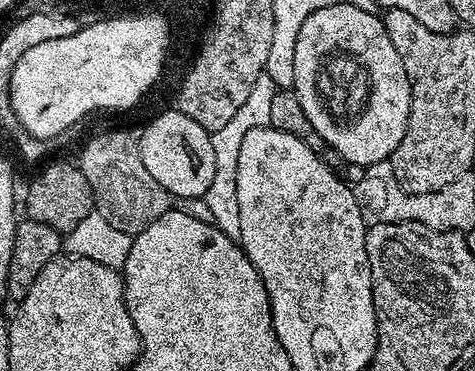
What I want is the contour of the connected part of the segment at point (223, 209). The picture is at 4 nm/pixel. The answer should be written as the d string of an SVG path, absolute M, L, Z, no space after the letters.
M267 74L257 77L257 81L253 81L253 90L250 91L249 98L241 104L241 109L237 109L235 116L224 127L211 132L215 180L209 192L209 202L213 209L214 224L236 241L241 237L241 208L237 206L237 163L241 143L245 141L245 133L249 133L249 129L270 126L269 109L272 108L276 90L275 82Z

